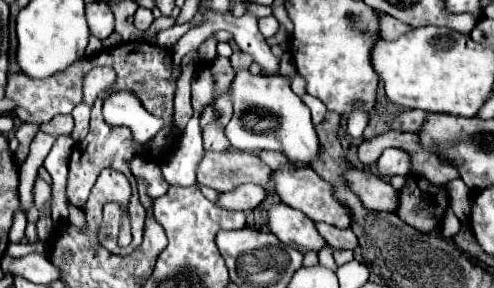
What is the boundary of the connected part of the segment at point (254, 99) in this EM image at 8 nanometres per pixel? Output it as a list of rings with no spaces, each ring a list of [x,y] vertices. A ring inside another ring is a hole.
[[[238,69],[232,89],[232,107],[234,115],[226,125],[226,137],[238,151],[282,151],[296,163],[310,163],[318,153],[318,137],[310,121],[310,109],[302,103],[298,95],[292,93],[290,81],[284,75],[254,75],[248,69]],[[250,107],[268,109],[270,115],[258,117]]]

